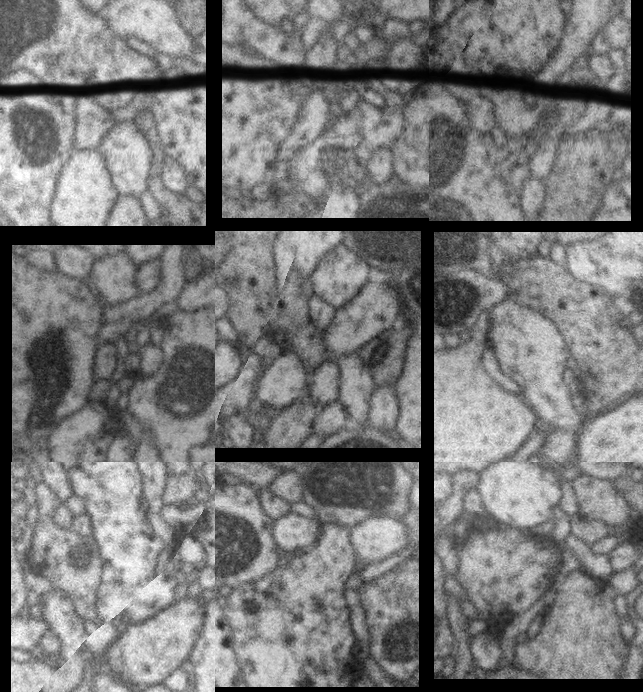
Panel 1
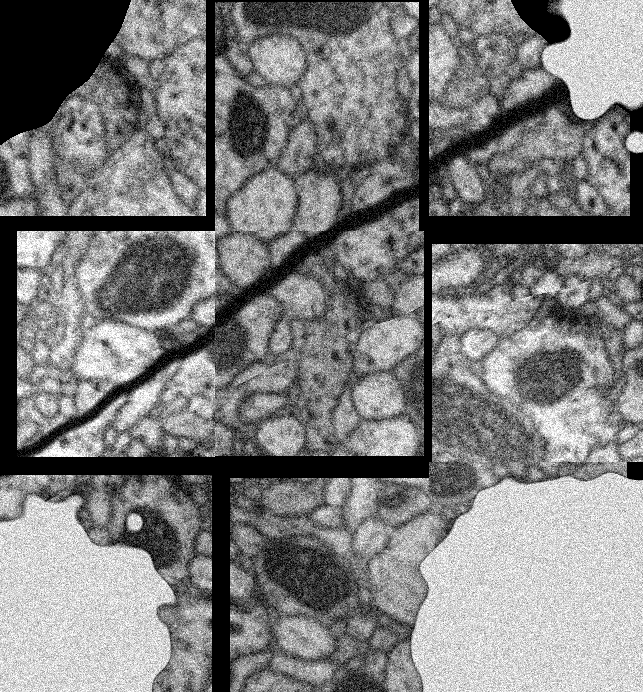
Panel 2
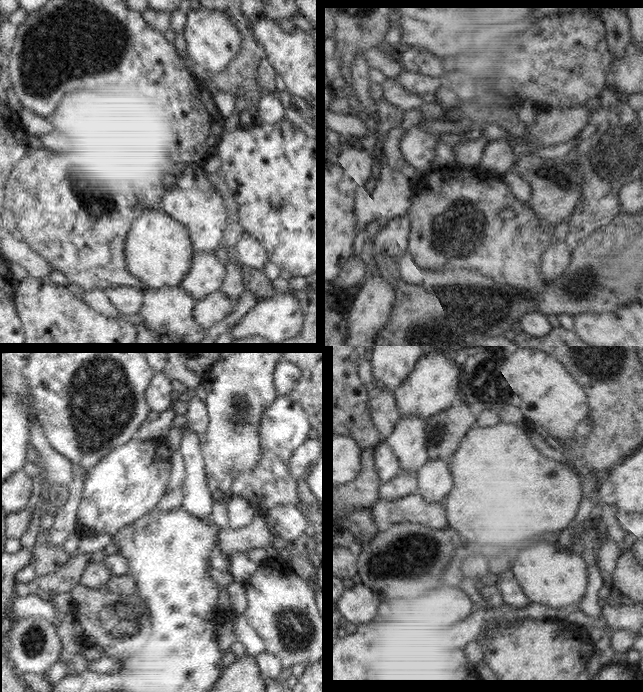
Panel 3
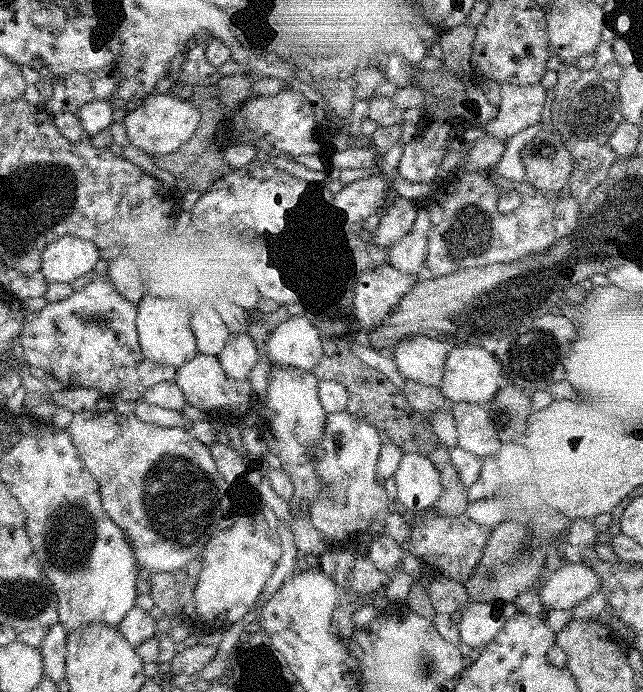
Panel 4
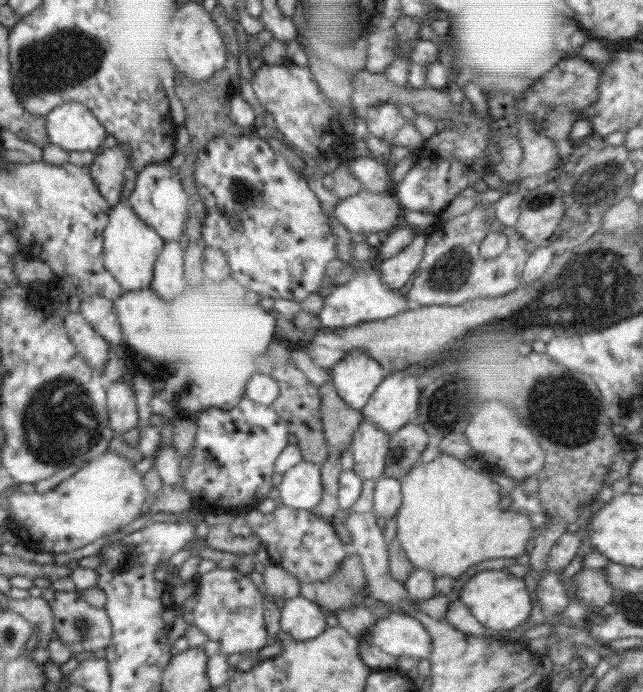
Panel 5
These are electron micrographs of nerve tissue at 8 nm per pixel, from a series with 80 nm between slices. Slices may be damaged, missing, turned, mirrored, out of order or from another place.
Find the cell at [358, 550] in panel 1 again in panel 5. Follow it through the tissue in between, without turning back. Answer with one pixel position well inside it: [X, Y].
[398, 635]

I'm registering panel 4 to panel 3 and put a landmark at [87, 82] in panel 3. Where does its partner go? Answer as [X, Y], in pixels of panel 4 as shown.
[56, 234]

